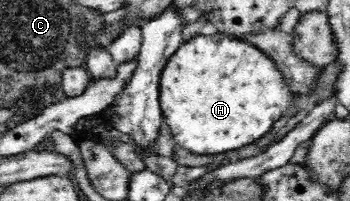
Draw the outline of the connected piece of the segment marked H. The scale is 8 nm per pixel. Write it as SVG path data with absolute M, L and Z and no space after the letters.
M219 31L216 34L195 35L182 42L177 53L165 65L159 87L161 111L173 139L187 151L204 156L241 149L263 137L267 131L271 131L273 123L279 121L281 115L287 111L292 96L283 74L266 53L247 40L238 40Z

